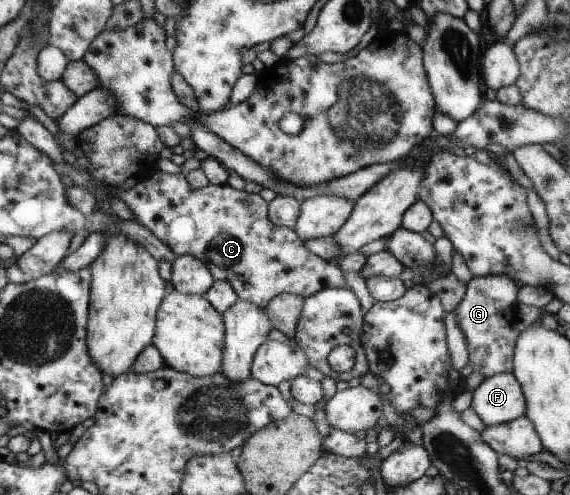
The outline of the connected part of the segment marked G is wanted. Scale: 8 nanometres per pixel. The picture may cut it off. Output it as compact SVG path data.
M505 272L502 275L474 277L467 284L465 296L455 309L458 326L465 332L470 366L485 378L498 373L513 372L518 332L510 330L508 318L500 318L500 310L506 310L514 304L519 288Z

